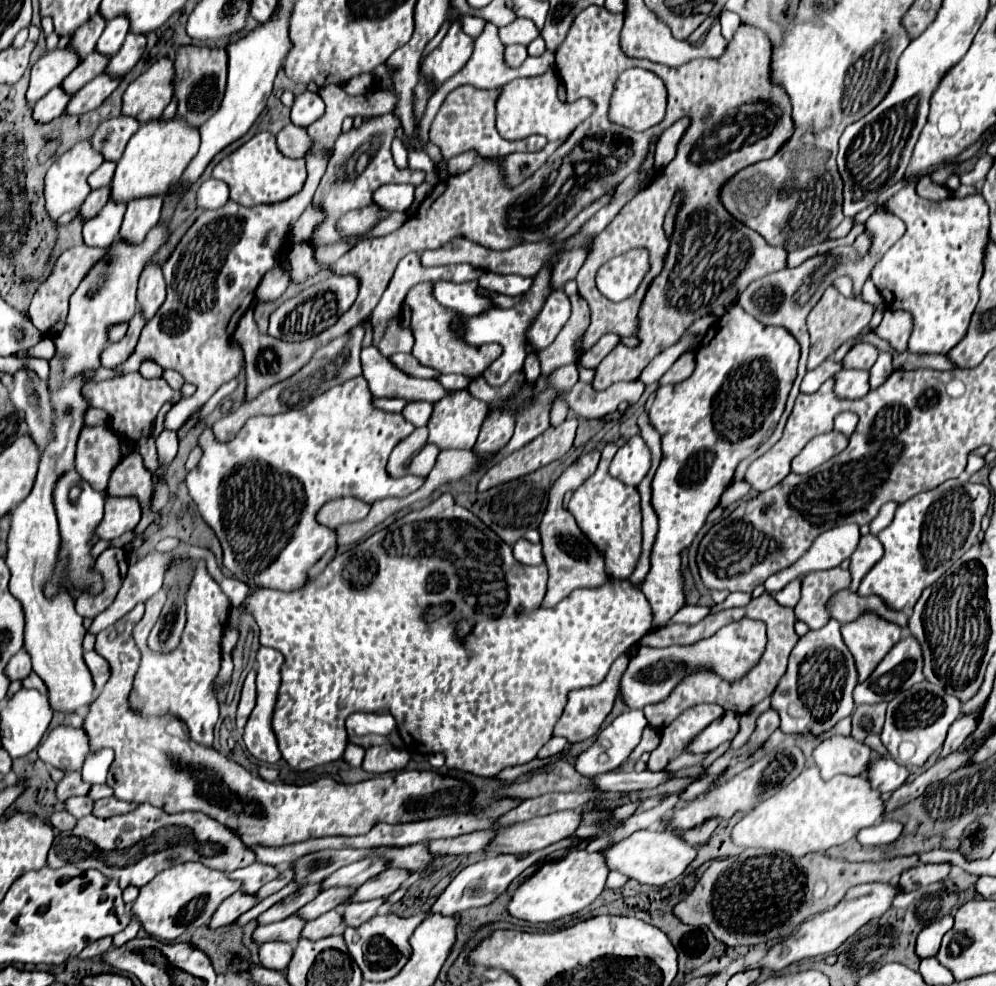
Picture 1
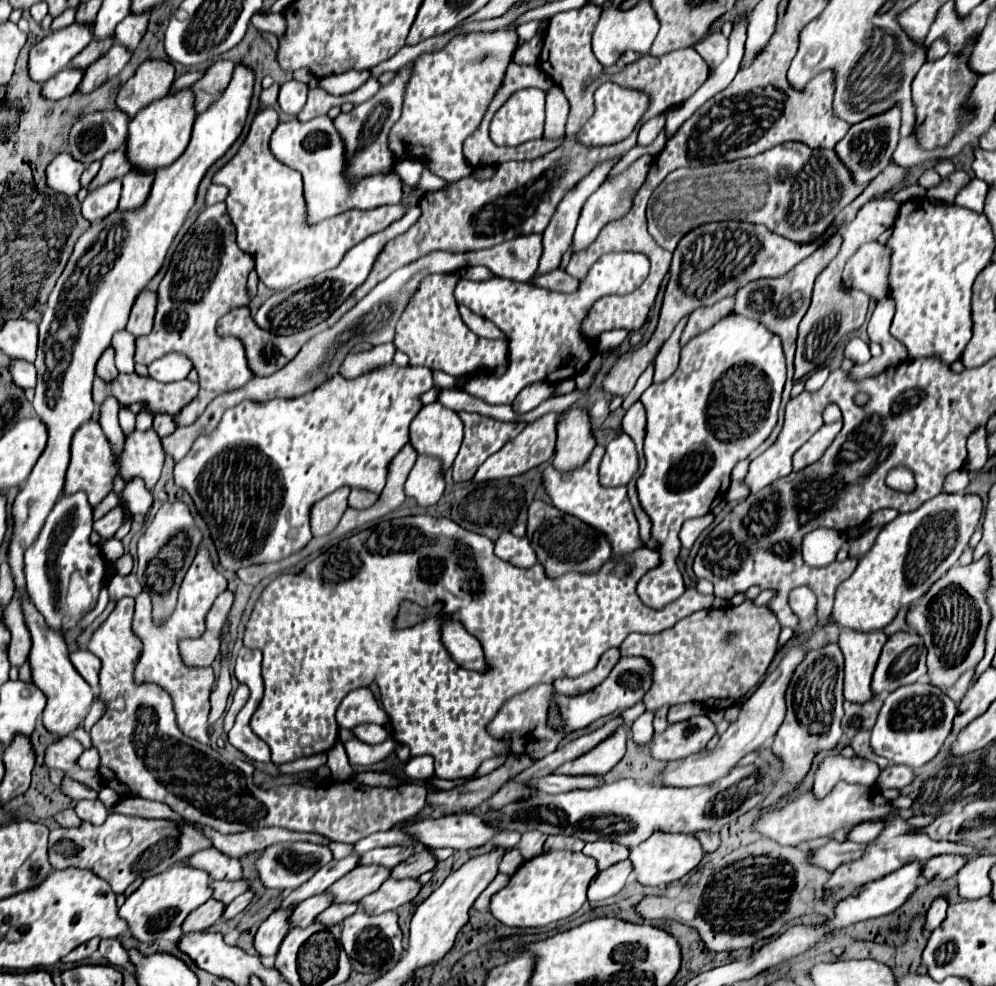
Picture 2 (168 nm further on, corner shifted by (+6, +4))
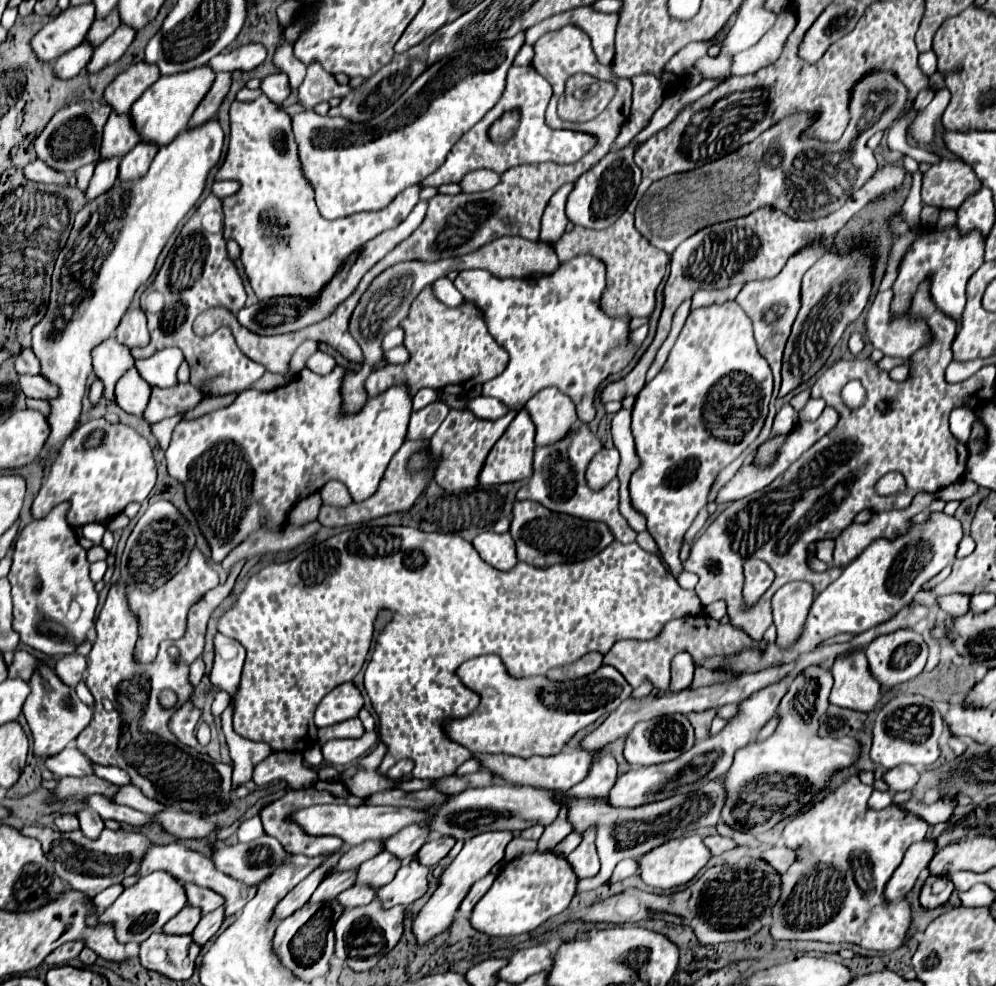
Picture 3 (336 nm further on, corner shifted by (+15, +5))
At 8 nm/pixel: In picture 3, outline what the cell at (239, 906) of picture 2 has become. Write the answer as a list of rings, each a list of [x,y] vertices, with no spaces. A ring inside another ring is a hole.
[[[220,906],[218,910],[202,916],[202,920],[198,922],[198,928],[192,932],[192,938],[196,940],[196,944],[204,946],[218,932],[222,922],[224,922],[224,906]]]

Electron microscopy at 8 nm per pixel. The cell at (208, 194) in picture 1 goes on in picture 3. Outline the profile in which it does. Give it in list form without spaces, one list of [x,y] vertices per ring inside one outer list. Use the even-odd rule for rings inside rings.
[[[226,180],[226,182],[214,182],[212,186],[212,194],[218,198],[226,198],[230,194],[234,194],[238,190],[238,182],[234,180]]]

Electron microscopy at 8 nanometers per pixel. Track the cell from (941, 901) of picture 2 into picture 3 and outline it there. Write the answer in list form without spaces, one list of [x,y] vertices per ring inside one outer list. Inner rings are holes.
[[[928,876],[926,884],[922,886],[922,892],[920,892],[920,904],[924,910],[934,910],[938,908],[940,904],[944,904],[950,894],[952,894],[954,886],[950,882],[950,878],[946,876]]]

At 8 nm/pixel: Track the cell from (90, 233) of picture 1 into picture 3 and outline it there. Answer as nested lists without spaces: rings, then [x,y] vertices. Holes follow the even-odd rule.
[[[110,158],[110,160],[100,160],[96,164],[96,170],[94,170],[94,176],[88,184],[88,188],[84,190],[84,196],[88,200],[94,200],[98,196],[102,196],[104,192],[108,192],[108,188],[112,188],[112,184],[116,182],[118,178],[118,162],[116,158]]]

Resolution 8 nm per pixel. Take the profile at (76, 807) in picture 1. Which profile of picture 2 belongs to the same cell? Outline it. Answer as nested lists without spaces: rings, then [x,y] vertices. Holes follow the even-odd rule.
[[[79,801],[75,811],[83,821],[89,821],[91,825],[101,825],[109,815],[107,807],[101,801]]]

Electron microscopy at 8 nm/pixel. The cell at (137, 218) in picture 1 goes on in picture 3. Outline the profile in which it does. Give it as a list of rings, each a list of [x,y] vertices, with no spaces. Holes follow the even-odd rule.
[[[136,144],[136,148],[132,148],[132,152],[128,152],[120,160],[118,180],[138,180],[138,178],[142,178],[148,172],[150,162],[156,156],[156,152],[158,152],[158,146]]]

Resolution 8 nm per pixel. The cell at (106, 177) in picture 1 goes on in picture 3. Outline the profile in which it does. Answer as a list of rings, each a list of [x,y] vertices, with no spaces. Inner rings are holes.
[[[86,164],[86,166],[82,166],[82,168],[76,170],[76,180],[78,180],[78,188],[80,190],[88,186],[88,182],[92,178],[92,172],[94,172],[94,164]]]

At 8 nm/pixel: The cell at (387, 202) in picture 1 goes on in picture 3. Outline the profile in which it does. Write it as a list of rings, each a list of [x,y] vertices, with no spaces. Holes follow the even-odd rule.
[[[524,32],[452,52],[448,58],[426,68],[400,100],[366,124],[320,116],[314,110],[292,116],[300,168],[314,188],[320,214],[336,220],[364,210],[382,210],[404,188],[436,172],[462,134],[498,102],[506,84],[506,72],[522,44]]]

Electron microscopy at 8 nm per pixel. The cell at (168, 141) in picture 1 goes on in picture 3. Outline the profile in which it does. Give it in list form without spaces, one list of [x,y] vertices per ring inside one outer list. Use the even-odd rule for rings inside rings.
[[[206,66],[172,76],[160,76],[156,84],[152,84],[130,108],[130,116],[134,120],[134,128],[140,136],[140,142],[158,144],[158,146],[170,144],[182,130],[186,130],[192,112],[206,96],[208,86],[212,86],[212,80],[214,80],[214,72]]]

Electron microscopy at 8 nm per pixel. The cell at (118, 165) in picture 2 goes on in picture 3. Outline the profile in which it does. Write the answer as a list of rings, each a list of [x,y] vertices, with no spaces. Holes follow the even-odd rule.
[[[112,112],[112,116],[108,118],[108,124],[104,126],[100,160],[124,158],[138,142],[140,142],[140,138],[132,126],[130,114]]]

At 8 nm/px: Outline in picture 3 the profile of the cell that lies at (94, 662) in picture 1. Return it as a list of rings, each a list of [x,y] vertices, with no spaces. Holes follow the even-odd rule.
[[[68,654],[68,656],[62,656],[58,662],[56,662],[56,674],[64,680],[64,684],[68,684],[70,688],[74,688],[82,678],[84,678],[84,672],[86,672],[86,658],[80,656],[80,654]]]

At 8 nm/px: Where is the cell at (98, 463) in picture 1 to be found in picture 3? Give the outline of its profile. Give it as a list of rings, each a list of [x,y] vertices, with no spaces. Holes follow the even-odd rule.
[[[94,418],[94,420],[80,424],[58,450],[58,454],[48,470],[48,478],[44,478],[44,484],[38,492],[38,496],[34,498],[32,514],[34,514],[34,518],[40,518],[40,516],[48,514],[56,504],[70,500],[72,506],[68,512],[68,522],[72,526],[84,526],[90,522],[106,522],[110,516],[116,516],[118,512],[122,512],[126,504],[146,500],[146,496],[154,488],[154,482],[156,482],[156,464],[154,464],[148,442],[130,426],[124,426],[120,422],[112,424],[104,418]]]

